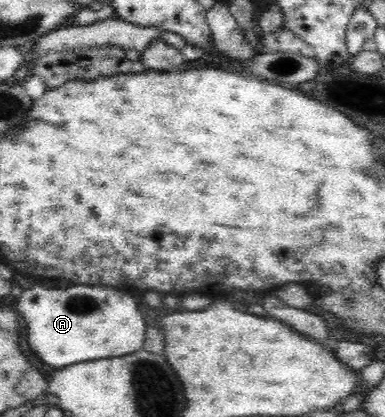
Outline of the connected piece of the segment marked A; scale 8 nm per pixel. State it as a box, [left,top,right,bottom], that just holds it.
[16,285,148,369]

